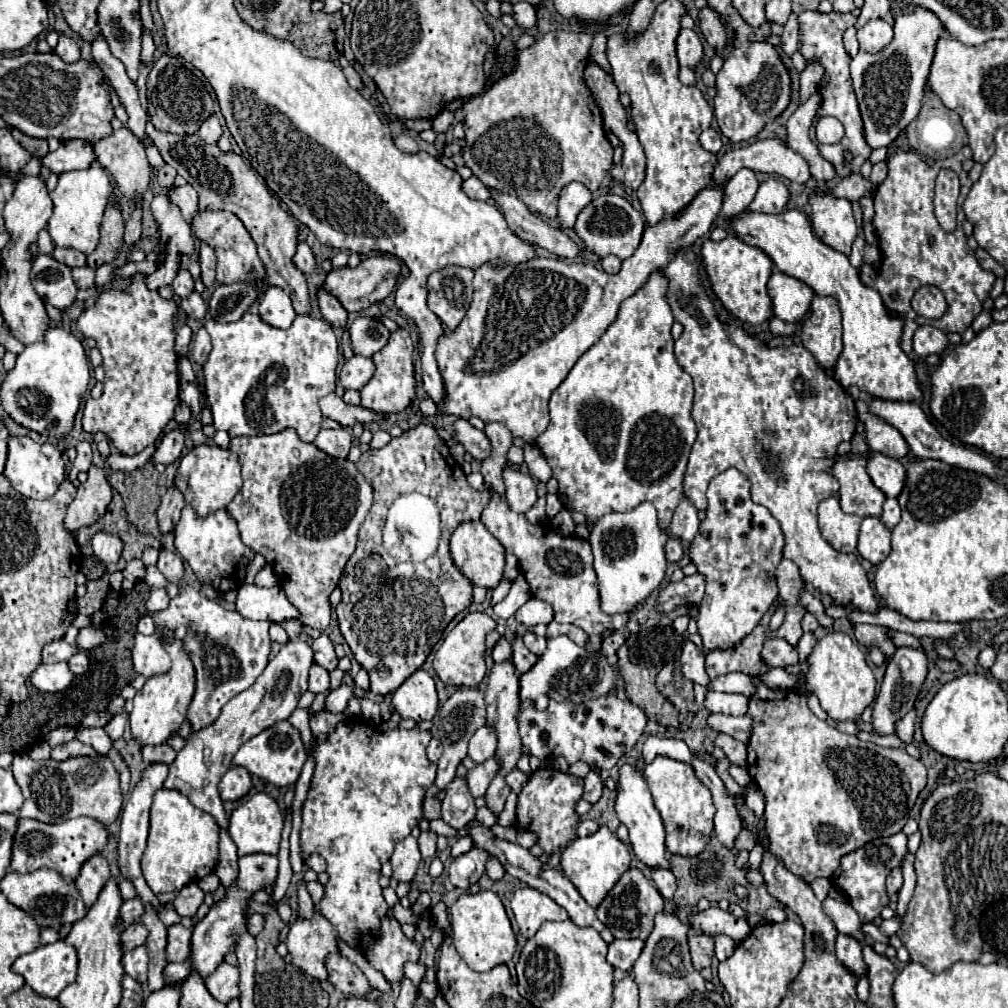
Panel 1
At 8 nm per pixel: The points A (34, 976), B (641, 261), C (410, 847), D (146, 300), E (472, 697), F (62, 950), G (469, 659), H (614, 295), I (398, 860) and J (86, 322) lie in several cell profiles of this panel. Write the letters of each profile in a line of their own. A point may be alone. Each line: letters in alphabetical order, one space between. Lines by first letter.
A F
B H
C I
D J
E
G

